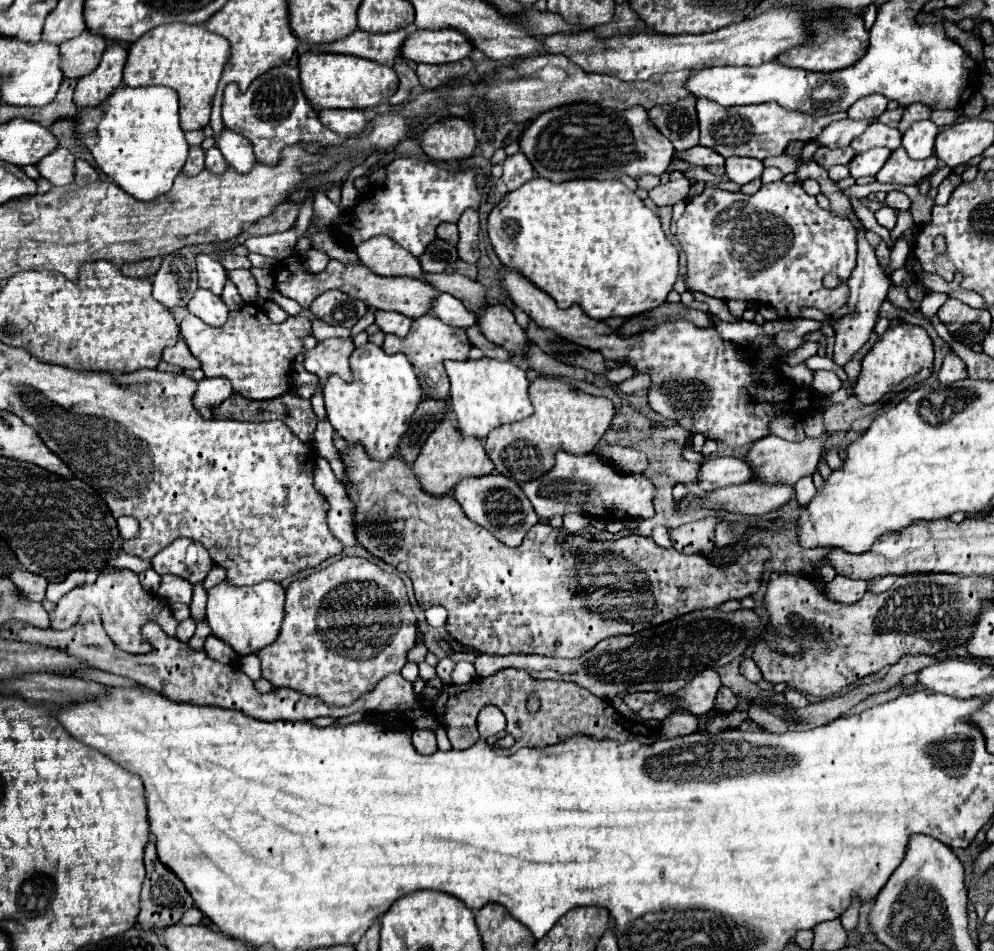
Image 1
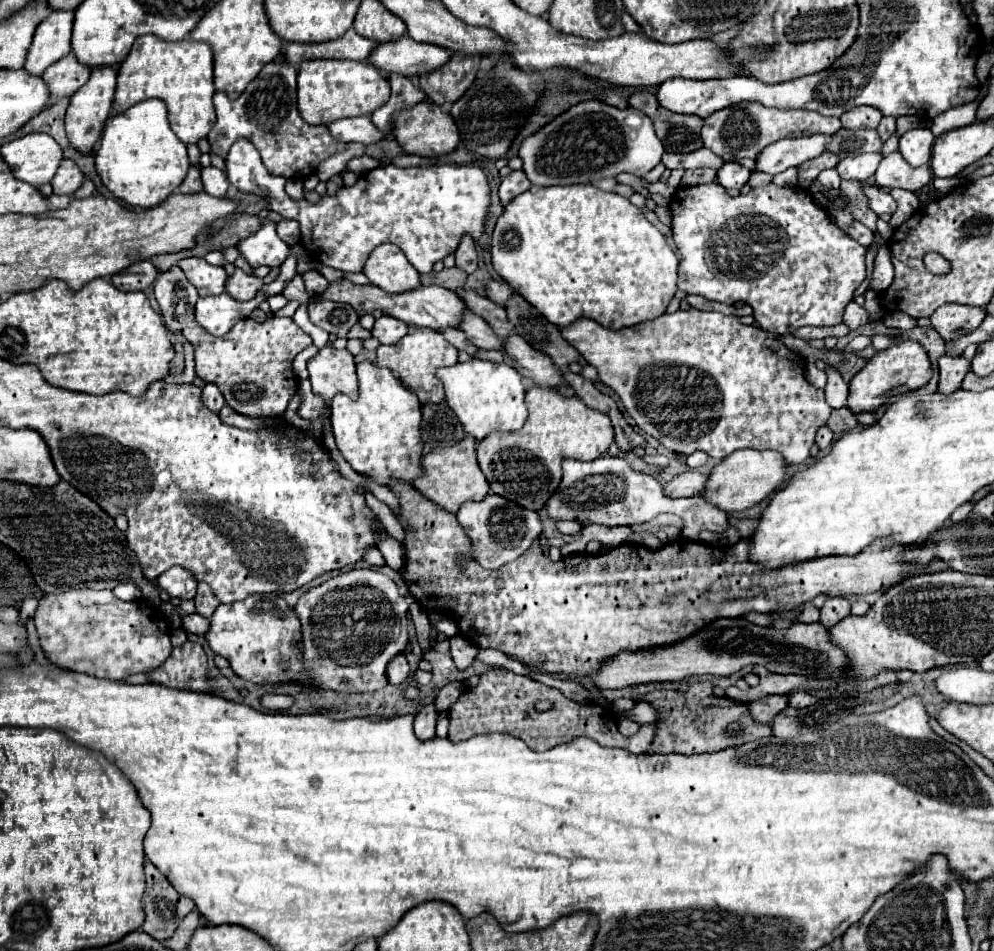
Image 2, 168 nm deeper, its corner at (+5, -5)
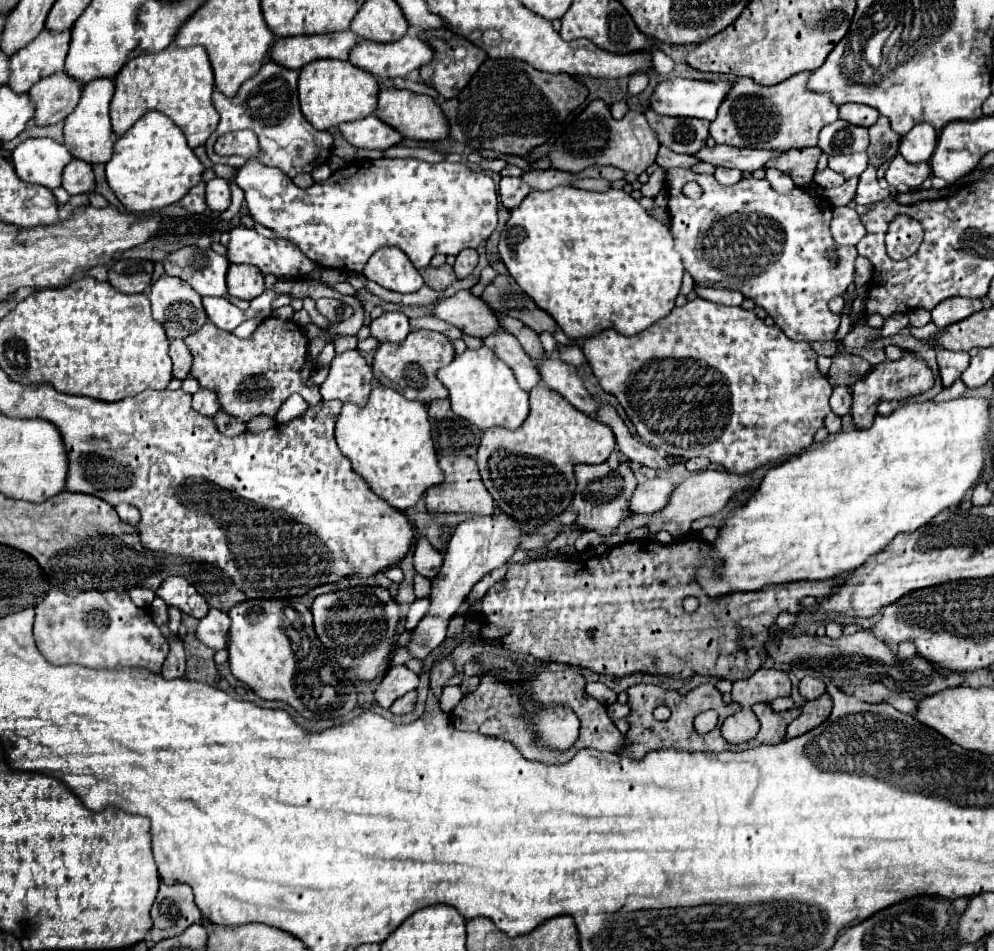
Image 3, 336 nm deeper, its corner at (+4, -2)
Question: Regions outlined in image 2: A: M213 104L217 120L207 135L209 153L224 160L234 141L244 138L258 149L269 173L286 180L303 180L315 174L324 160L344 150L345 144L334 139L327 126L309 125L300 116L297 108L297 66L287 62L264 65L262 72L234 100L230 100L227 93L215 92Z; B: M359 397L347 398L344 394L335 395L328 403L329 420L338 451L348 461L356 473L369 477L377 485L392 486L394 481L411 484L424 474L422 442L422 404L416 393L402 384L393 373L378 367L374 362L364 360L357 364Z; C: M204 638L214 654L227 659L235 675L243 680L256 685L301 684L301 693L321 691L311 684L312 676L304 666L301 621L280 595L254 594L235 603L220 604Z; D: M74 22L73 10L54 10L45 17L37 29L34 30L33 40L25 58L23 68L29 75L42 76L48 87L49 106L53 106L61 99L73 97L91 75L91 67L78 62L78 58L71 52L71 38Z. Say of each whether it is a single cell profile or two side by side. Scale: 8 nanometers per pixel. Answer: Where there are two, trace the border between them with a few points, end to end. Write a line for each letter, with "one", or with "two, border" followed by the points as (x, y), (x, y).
A: one
B: one
C: one
D: two, border (70, 53), (53, 62), (42, 75)

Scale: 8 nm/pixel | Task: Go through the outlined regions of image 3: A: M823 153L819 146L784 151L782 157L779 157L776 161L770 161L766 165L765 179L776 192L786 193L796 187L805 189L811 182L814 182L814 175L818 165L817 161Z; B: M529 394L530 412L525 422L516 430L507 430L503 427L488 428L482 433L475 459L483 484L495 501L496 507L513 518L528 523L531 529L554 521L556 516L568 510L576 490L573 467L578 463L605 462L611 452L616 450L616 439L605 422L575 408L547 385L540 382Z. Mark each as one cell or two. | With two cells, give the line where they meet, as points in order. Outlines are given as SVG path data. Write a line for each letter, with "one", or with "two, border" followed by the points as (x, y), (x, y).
A: two, border (766, 168), (774, 167), (782, 171), (793, 182), (795, 187)
B: one

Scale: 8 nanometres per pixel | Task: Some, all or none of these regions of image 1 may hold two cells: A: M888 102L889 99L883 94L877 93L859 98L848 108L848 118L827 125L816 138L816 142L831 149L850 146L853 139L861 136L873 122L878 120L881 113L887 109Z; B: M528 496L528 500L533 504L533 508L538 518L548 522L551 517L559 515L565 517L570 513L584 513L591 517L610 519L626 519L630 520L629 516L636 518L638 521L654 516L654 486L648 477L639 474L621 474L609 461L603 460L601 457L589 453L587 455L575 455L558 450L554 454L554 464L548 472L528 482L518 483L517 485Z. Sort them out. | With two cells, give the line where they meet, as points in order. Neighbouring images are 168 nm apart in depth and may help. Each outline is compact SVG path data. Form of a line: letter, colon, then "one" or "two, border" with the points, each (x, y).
A: two, border (848, 117), (852, 119), (876, 119)
B: one

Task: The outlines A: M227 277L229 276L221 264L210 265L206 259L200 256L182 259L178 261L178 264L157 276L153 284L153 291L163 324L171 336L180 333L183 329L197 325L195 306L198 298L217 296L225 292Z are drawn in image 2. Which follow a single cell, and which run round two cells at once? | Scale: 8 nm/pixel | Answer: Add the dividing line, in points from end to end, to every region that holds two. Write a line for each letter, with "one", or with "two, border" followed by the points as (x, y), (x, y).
A: two, border (178, 264), (177, 266), (197, 290), (199, 296)

